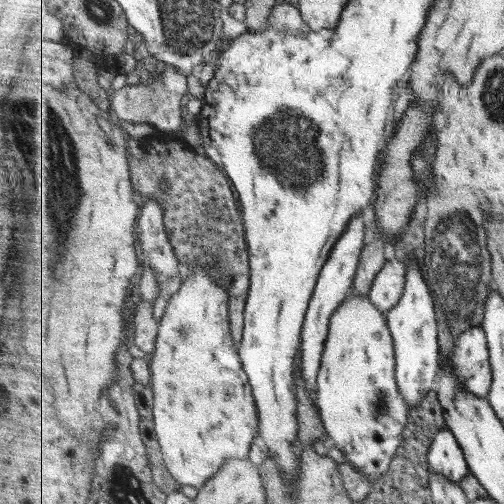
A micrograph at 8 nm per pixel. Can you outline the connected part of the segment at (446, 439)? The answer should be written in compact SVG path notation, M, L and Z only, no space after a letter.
M449 428L439 430L430 448L430 470L449 482L460 482L469 474L470 468L463 448Z

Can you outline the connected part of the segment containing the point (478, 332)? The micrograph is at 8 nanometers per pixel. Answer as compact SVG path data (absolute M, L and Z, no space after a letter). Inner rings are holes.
M483 325L465 330L455 340L452 362L454 374L463 382L463 386L479 396L488 398L493 376L491 369L491 354L487 334Z

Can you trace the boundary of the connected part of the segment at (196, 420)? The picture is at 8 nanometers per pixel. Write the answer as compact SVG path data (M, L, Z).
M203 264L184 274L180 289L169 298L151 362L155 439L161 442L165 464L177 482L197 490L227 464L227 459L247 459L251 442L259 435L259 406L229 330L229 291L201 267Z

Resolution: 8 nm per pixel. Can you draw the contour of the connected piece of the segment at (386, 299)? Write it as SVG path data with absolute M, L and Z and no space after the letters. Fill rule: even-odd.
M389 257L385 267L376 275L368 294L375 307L386 314L399 305L406 290L407 274L407 264Z

